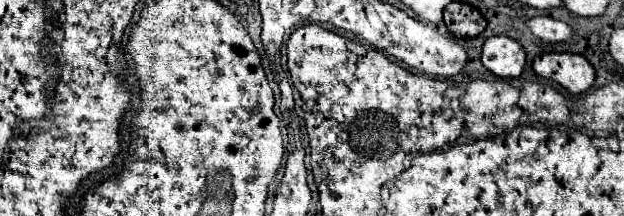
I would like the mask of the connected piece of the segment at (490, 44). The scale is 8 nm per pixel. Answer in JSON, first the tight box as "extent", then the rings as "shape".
{"extent":[482,35,526,79],"shape":[[[506,35],[488,37],[482,45],[482,63],[496,77],[514,79],[520,77],[524,69],[526,53],[520,43]]]}

